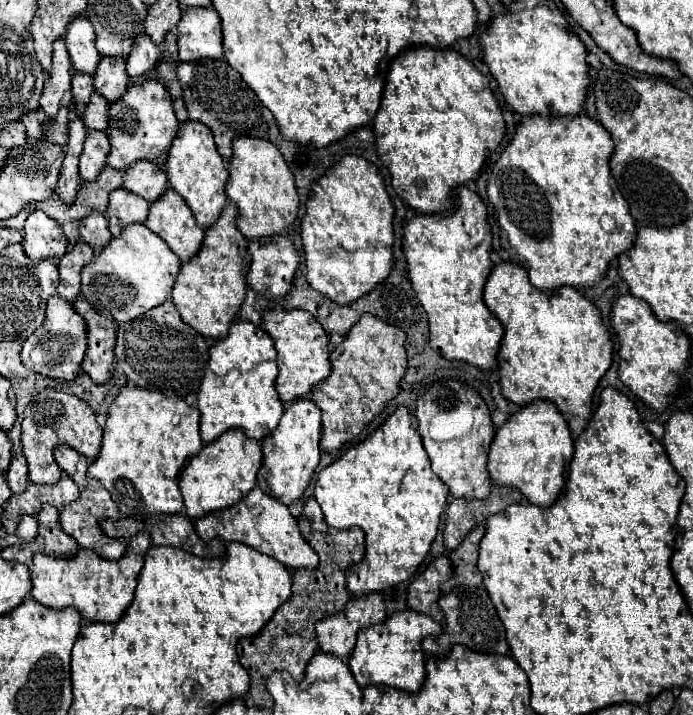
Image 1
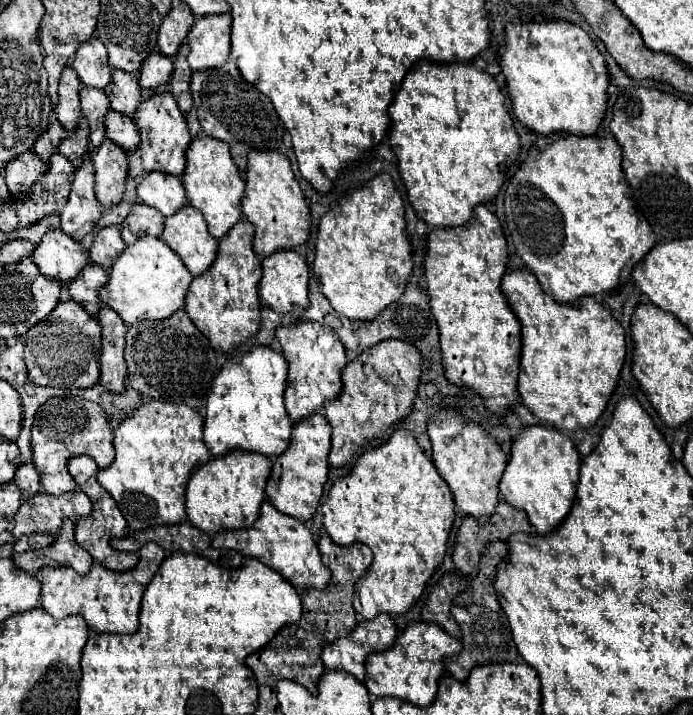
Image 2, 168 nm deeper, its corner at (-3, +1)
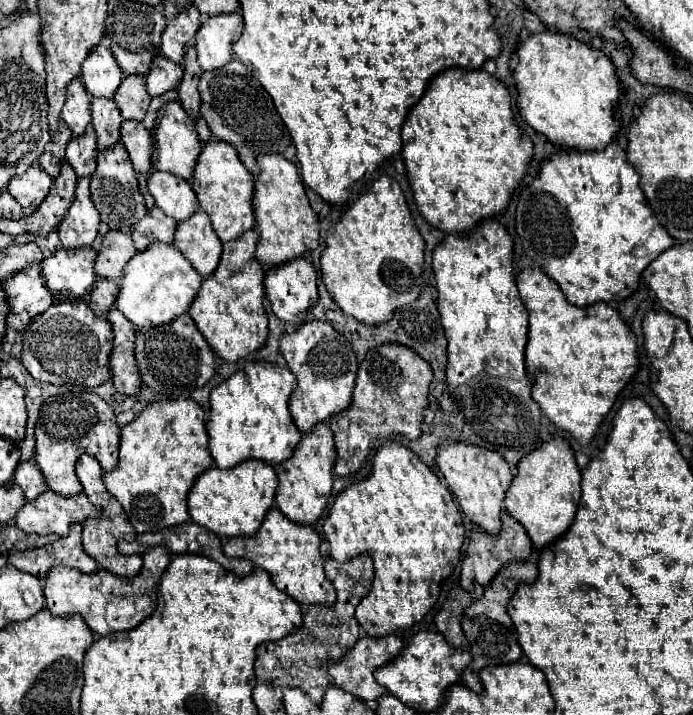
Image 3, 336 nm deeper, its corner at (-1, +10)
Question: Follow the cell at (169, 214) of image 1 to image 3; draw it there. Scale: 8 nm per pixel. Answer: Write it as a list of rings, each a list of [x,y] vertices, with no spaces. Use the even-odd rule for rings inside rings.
[[[201,208],[177,226],[173,246],[183,252],[203,278],[209,278],[215,272],[223,252],[221,240],[211,228],[209,216]]]

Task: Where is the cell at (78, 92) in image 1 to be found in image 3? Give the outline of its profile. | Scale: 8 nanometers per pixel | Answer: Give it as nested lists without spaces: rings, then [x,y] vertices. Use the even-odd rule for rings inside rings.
[[[93,98],[91,102],[93,112],[93,128],[97,132],[97,148],[105,150],[115,146],[121,140],[121,114],[115,106],[115,100],[107,98]]]

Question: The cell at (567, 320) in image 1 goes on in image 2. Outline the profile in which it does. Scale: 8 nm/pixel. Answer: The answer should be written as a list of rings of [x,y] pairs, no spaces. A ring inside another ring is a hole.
[[[517,269],[503,275],[501,291],[507,297],[511,311],[521,323],[521,373],[517,391],[521,403],[541,421],[555,425],[557,429],[573,431],[577,427],[591,427],[603,413],[625,359],[625,331],[619,321],[593,297],[581,297],[573,303],[559,303],[543,293],[539,281],[529,269]]]

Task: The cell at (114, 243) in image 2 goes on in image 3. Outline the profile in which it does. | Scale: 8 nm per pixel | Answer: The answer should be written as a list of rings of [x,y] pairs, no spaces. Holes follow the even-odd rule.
[[[111,230],[103,238],[103,248],[97,254],[95,272],[99,278],[107,280],[121,280],[123,266],[137,254],[133,240],[125,232]]]

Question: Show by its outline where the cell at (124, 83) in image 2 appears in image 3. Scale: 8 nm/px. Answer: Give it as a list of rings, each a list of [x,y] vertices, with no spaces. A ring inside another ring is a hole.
[[[127,76],[115,94],[115,102],[125,120],[143,122],[151,102],[151,96],[145,90],[145,76]]]

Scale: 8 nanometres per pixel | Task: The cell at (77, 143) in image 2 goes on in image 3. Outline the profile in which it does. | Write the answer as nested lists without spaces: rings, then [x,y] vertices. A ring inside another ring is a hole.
[[[87,126],[85,134],[73,138],[67,146],[67,162],[73,166],[79,178],[91,176],[95,172],[95,158],[97,158],[97,138],[93,126]]]

